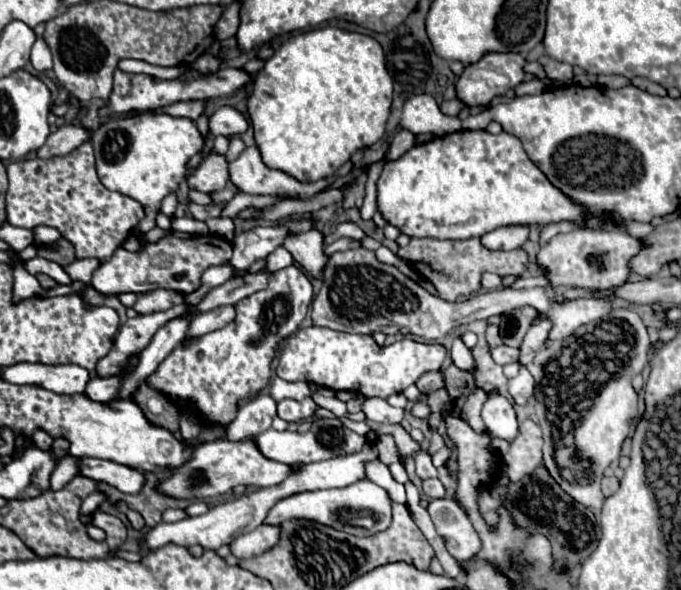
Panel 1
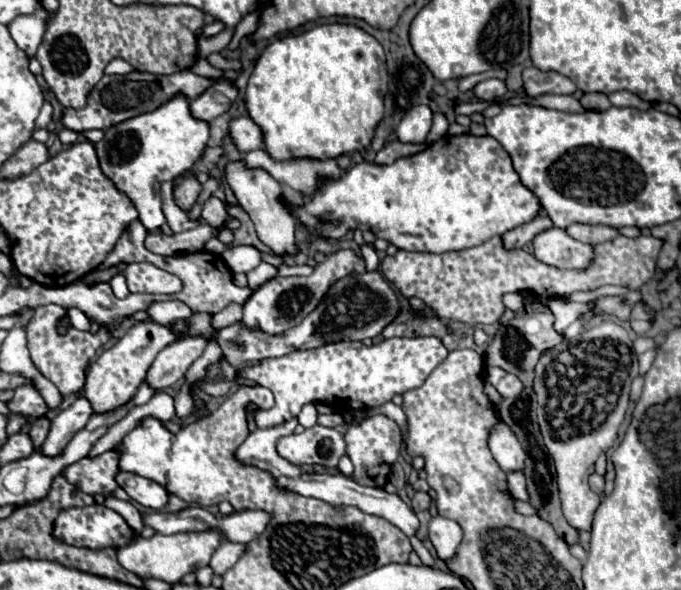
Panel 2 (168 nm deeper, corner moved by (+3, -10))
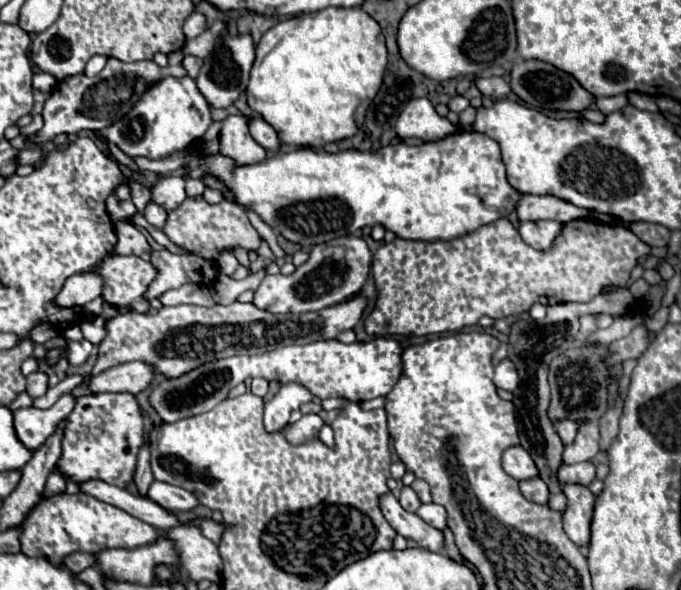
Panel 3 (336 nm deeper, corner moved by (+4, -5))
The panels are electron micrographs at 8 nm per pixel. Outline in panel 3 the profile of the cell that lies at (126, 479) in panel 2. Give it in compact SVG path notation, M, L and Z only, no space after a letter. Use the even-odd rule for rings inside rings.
M154 481L150 485L148 497L172 513L188 511L198 505L198 499L194 499L194 495L190 495L190 491L186 491L182 487L174 487L170 483L162 483L162 481Z

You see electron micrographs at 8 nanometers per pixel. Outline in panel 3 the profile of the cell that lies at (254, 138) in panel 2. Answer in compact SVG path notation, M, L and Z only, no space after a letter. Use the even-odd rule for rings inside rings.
M252 117L248 121L248 129L250 129L250 135L254 137L254 141L258 145L262 145L268 153L274 153L278 147L280 147L280 141L276 137L276 131L262 119L262 117Z

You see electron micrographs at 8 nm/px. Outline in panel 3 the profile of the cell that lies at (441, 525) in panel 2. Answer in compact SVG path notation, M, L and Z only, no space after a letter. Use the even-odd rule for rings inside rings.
M428 503L428 505L422 505L418 511L416 511L418 517L422 517L428 525L444 531L448 521L446 521L446 509L442 505L436 505L436 503Z

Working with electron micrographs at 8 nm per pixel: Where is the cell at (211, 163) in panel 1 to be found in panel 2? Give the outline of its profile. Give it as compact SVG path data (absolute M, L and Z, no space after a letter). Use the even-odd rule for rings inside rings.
M185 178L181 184L175 186L173 190L173 198L175 198L175 204L181 208L181 210L189 210L197 196L201 192L201 184L195 180L195 178Z

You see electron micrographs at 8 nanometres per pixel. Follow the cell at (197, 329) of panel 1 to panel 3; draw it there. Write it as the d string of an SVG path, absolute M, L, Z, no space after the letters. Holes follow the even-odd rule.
M132 361L122 363L116 367L106 369L102 375L96 375L88 381L88 389L92 393L102 391L130 391L140 393L152 385L156 377L156 367L146 361Z

